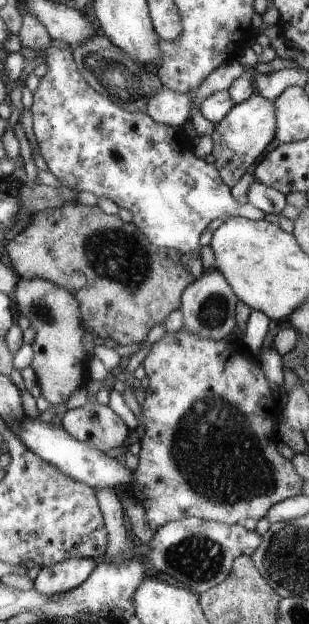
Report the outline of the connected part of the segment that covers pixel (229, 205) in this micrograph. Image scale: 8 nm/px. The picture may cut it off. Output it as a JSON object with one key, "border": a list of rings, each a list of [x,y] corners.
{"border":[[[51,46],[42,56],[49,65],[49,72],[42,77],[39,89],[33,93],[30,109],[33,133],[49,171],[66,188],[76,192],[91,191],[97,198],[106,197],[119,207],[129,209],[134,215],[133,223],[144,231],[154,246],[177,250],[181,255],[198,254],[203,249],[199,236],[215,219],[241,216],[253,221],[265,220],[264,211],[249,202],[241,205],[233,199],[230,187],[221,179],[215,164],[207,165],[203,159],[185,153],[179,130],[175,141],[175,129],[170,125],[157,122],[145,110],[129,111],[93,88],[76,66],[71,50]]]}

